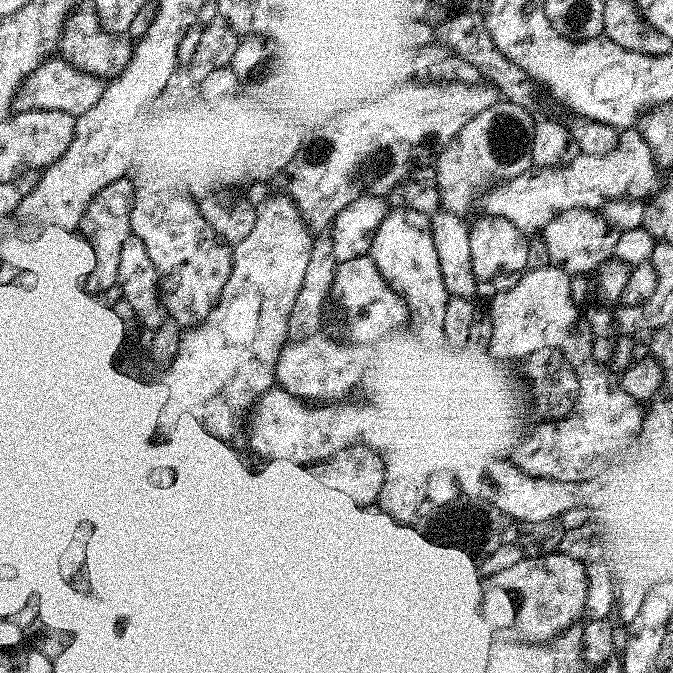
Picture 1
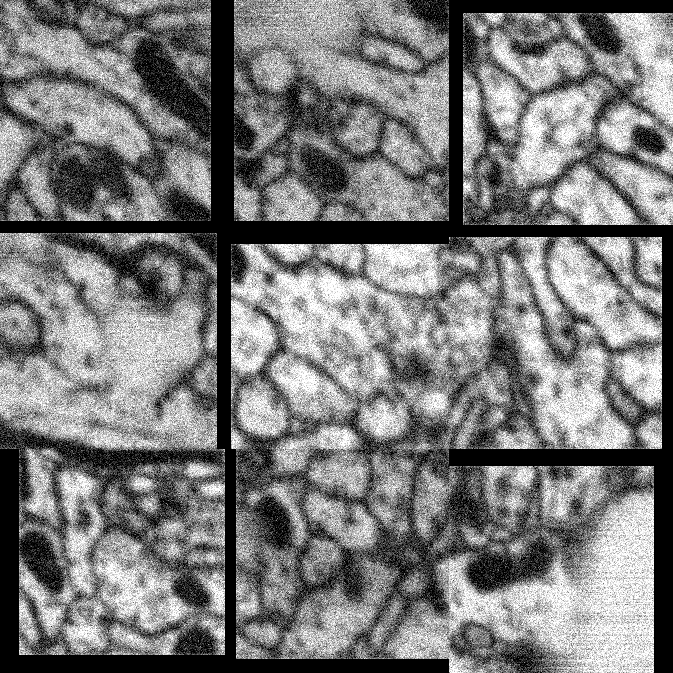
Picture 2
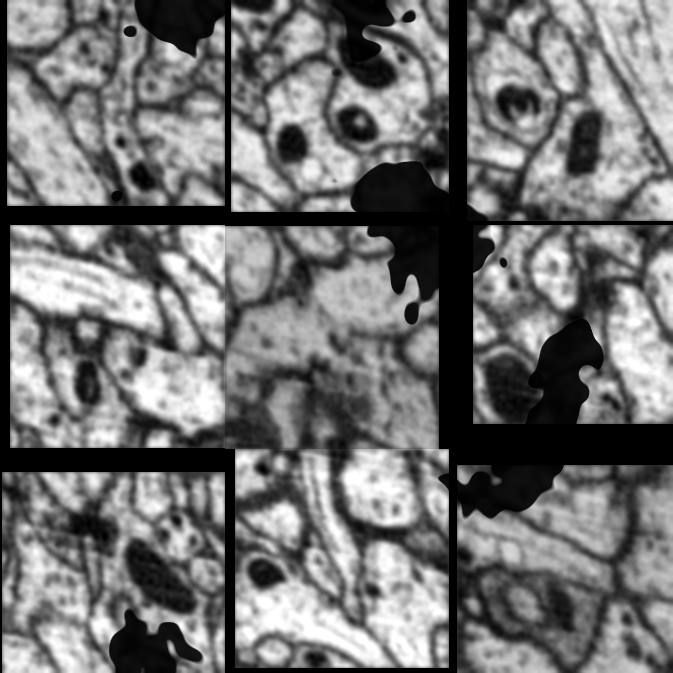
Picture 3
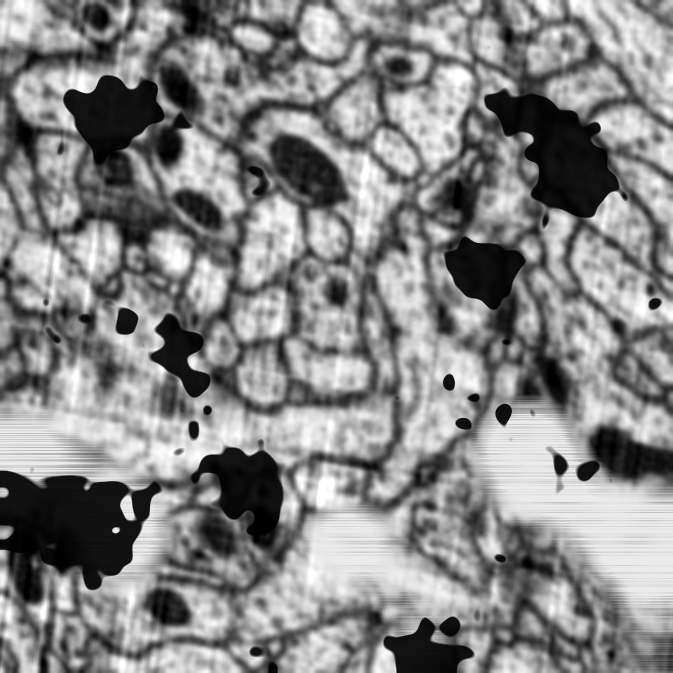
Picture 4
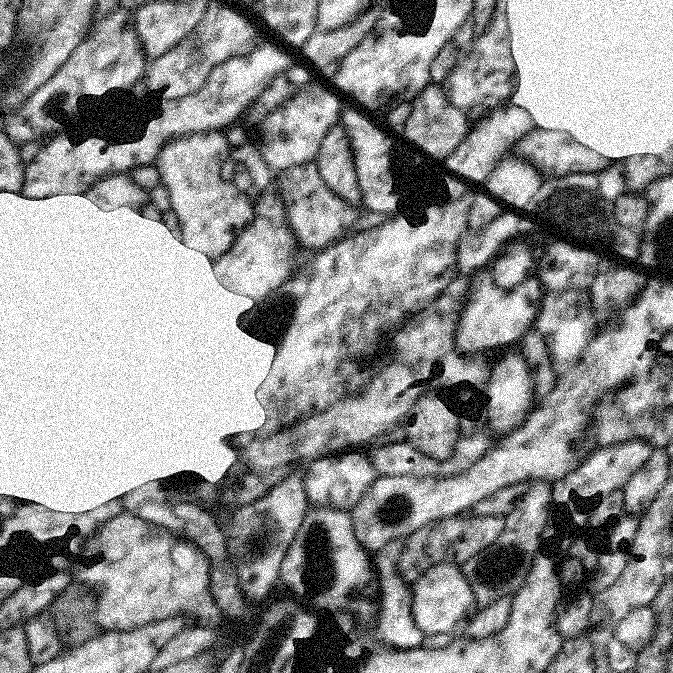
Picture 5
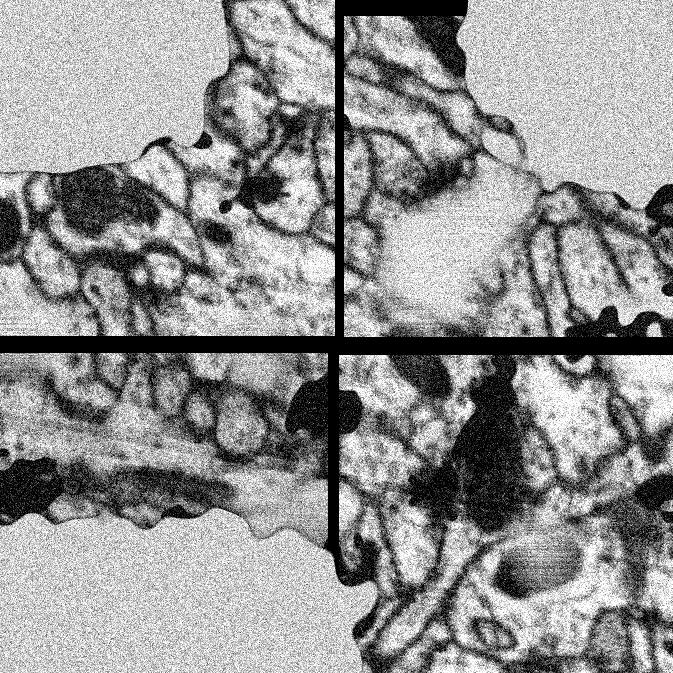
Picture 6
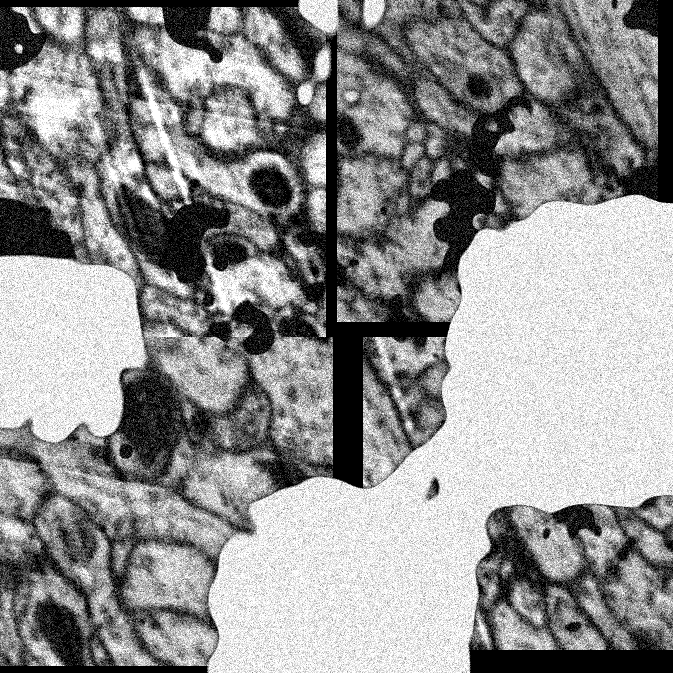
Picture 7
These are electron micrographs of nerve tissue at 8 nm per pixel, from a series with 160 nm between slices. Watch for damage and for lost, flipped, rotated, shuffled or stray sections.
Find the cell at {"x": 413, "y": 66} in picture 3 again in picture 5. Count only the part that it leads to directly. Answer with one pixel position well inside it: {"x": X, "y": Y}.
{"x": 291, "y": 134}

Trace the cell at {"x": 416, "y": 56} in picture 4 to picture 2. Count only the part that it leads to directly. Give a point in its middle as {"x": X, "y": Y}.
{"x": 399, "y": 57}

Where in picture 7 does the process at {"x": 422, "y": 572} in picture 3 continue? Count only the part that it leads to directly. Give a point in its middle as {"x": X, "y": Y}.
{"x": 53, "y": 617}

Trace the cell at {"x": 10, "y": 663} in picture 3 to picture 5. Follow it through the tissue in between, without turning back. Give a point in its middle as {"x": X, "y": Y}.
{"x": 635, "y": 629}

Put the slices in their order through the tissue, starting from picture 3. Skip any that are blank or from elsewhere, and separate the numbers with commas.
3, 7, 5, 6, 2, 4, 1

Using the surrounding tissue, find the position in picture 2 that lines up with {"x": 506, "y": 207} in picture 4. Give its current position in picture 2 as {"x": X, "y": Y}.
{"x": 520, "y": 219}

